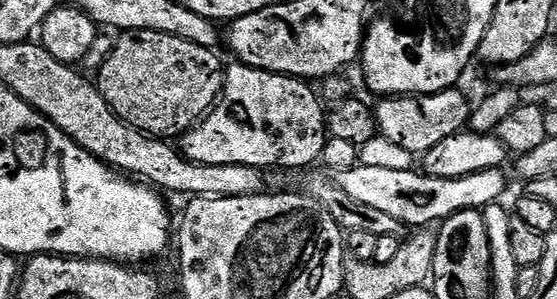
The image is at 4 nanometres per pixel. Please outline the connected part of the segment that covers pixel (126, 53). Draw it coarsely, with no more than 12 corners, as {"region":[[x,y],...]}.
{"region":[[162,32],[116,37],[107,106],[177,138],[217,102],[218,53]]}

